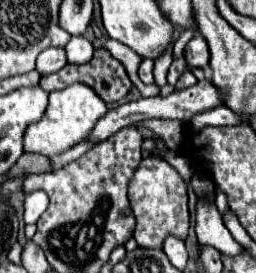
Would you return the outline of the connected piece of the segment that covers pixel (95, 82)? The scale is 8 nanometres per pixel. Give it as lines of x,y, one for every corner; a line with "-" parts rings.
103,46
95,50
89,64
67,64
59,72
43,76
39,86
47,92
55,92
77,82
91,86
105,102
117,102
125,98
133,86
123,64
115,60

